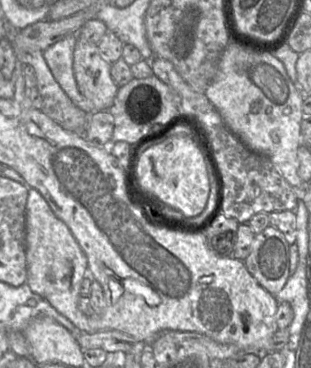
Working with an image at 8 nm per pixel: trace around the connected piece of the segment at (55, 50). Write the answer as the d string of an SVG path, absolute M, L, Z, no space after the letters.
M70 34L43 50L43 57L60 87L70 100L87 114L94 111L92 103L79 91L73 72L73 54L76 34Z

